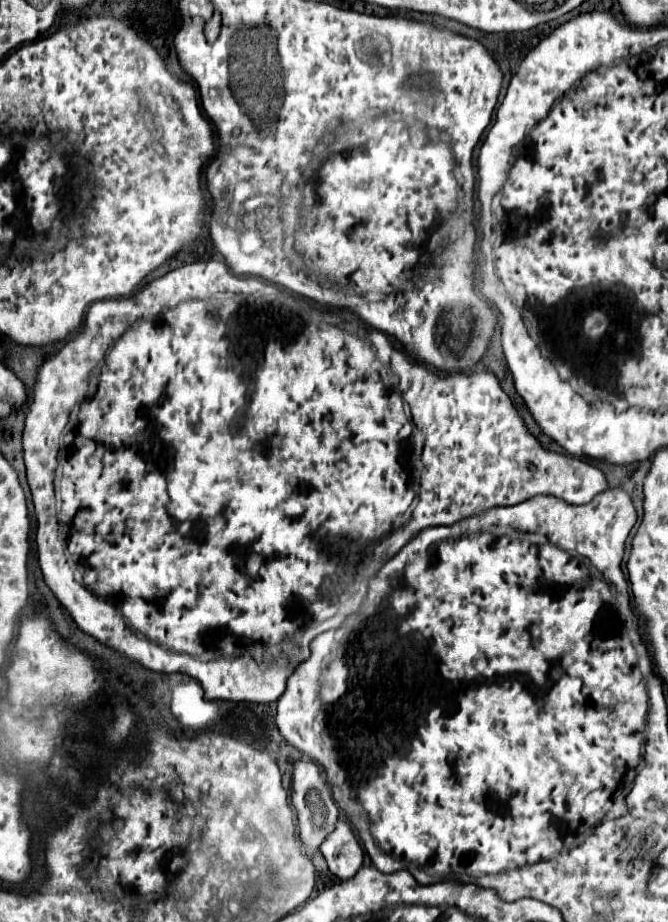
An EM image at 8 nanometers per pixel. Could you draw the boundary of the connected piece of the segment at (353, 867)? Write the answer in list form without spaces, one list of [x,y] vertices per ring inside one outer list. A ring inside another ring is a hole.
[[[345,819],[335,823],[335,831],[327,835],[319,849],[329,865],[329,871],[339,879],[351,879],[363,865],[363,849]]]

